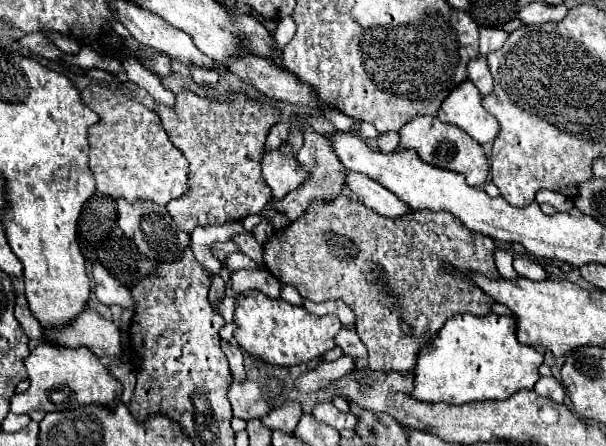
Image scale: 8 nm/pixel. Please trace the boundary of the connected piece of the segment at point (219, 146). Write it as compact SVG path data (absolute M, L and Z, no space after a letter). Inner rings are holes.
M182 89L172 107L156 103L154 111L174 147L190 163L188 193L166 205L178 229L192 233L198 225L224 225L248 215L260 215L264 205L272 199L260 175L260 159L270 127L282 121L282 111L276 105L256 101L244 93L224 93L216 99L208 99L198 97L190 89Z

